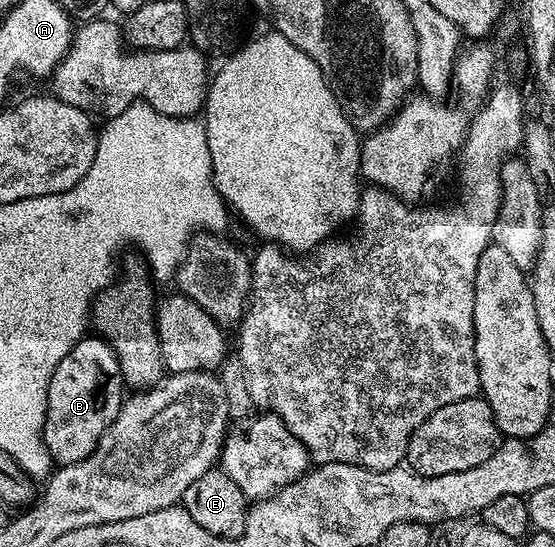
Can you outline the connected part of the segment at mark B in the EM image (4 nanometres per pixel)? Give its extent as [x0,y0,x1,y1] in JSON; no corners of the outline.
[43,337,125,465]

